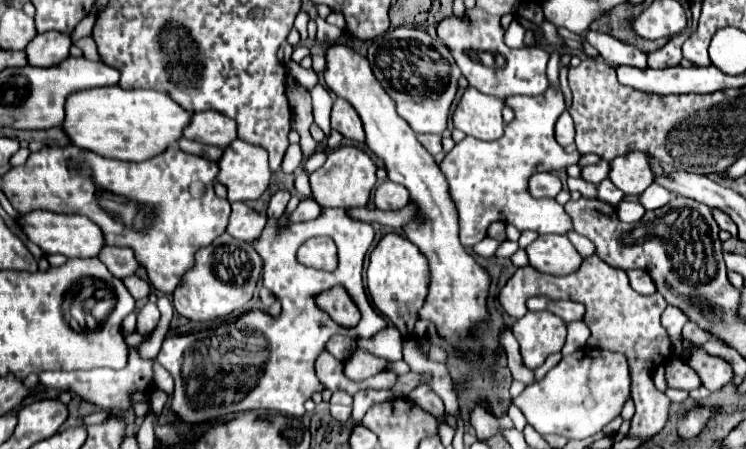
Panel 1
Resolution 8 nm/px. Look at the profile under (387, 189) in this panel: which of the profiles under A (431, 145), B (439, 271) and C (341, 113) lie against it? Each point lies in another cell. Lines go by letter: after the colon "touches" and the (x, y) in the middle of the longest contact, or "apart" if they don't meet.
A: apart
B: touches (402, 185)
C: apart

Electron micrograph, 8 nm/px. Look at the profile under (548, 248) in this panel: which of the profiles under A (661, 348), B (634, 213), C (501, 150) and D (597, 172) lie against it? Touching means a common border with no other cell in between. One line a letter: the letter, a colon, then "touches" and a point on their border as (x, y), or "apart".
A: touches (554, 274)
B: apart
C: touches (553, 233)
D: apart

